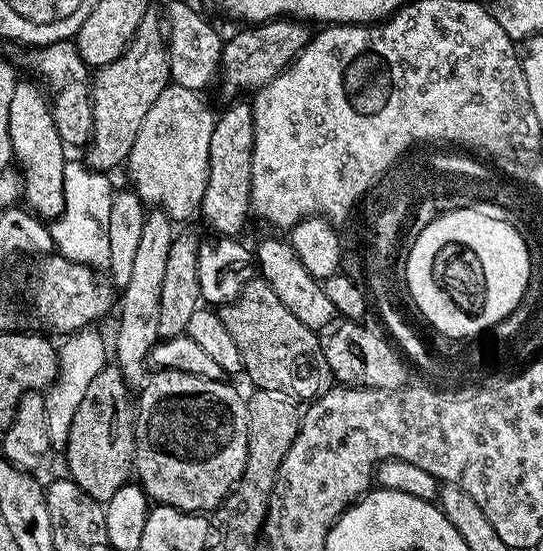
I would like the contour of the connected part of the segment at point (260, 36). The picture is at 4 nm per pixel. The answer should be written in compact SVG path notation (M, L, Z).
M277 17L275 21L266 21L244 27L241 33L223 42L218 84L220 93L227 99L236 99L244 92L255 91L268 85L291 61L308 46L314 33L305 22L291 17Z

